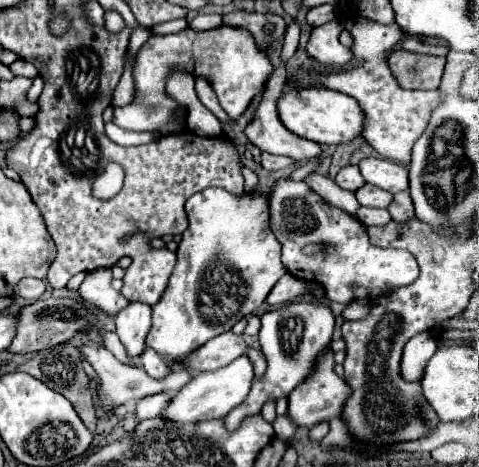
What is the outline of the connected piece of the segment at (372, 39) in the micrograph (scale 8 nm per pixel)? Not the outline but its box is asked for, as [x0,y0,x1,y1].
[292,18,442,164]

